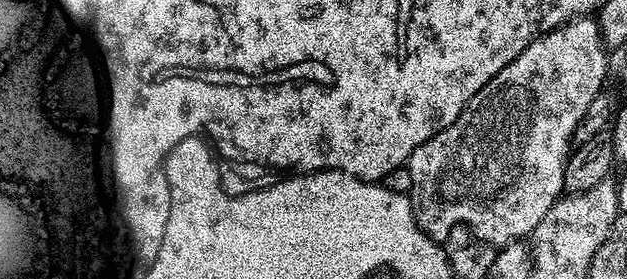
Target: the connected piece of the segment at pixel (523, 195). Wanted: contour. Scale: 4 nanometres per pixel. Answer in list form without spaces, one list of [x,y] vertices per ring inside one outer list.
[[[574,17],[530,42],[519,57],[477,93],[471,105],[446,130],[415,148],[407,171],[413,181],[413,215],[424,234],[445,240],[454,228],[464,226],[473,232],[474,239],[502,248],[509,242],[528,239],[539,220],[562,197],[572,134],[588,105],[606,85],[607,47],[601,38],[600,25],[589,18],[592,17]]]

